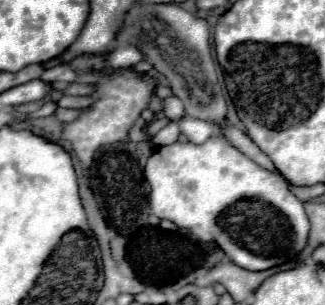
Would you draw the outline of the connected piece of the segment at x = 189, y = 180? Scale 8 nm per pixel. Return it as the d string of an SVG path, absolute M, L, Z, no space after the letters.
M223 134L211 136L205 144L175 142L157 148L145 166L145 178L151 186L151 212L155 216L191 230L201 240L217 242L219 248L241 268L269 270L281 266L289 260L297 260L307 244L309 218L303 202L291 194L287 180L257 166L251 158L231 146Z

